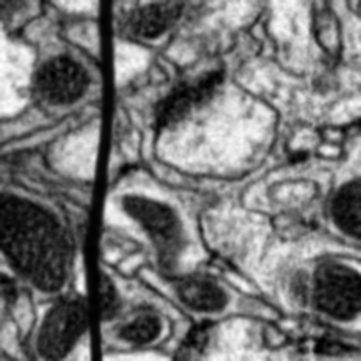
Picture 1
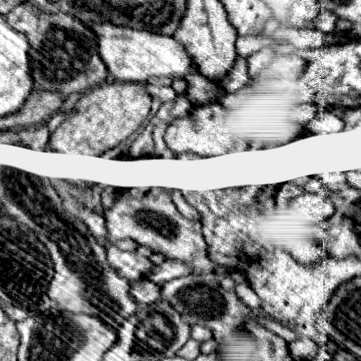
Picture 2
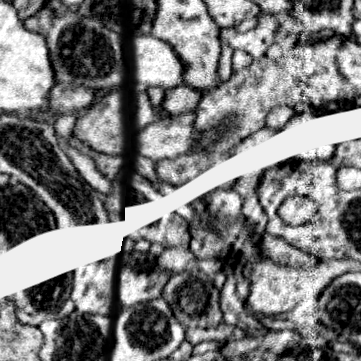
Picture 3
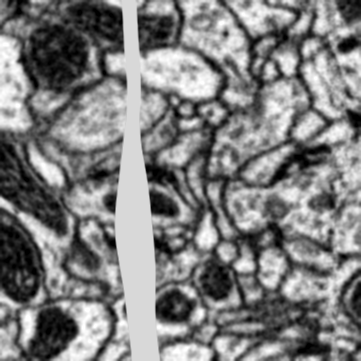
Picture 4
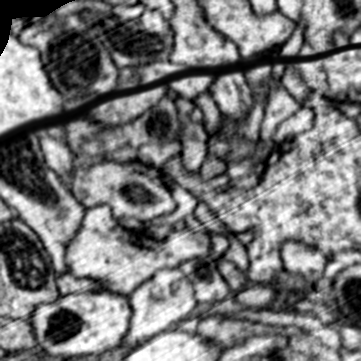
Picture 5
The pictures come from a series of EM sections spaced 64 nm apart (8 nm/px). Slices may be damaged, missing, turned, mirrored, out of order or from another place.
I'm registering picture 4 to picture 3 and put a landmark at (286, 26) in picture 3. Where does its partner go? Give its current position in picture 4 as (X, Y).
(317, 36)

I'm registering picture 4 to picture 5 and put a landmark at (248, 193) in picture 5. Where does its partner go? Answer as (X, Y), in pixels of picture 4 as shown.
(257, 200)

